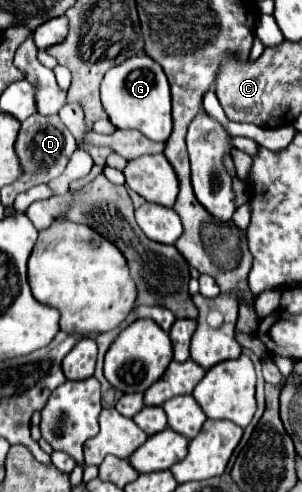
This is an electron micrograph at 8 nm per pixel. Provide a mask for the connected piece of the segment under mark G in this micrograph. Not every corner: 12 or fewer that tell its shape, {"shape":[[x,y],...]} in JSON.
{"shape":[[147,54],[113,66],[101,104],[113,126],[171,134],[171,92]]}

